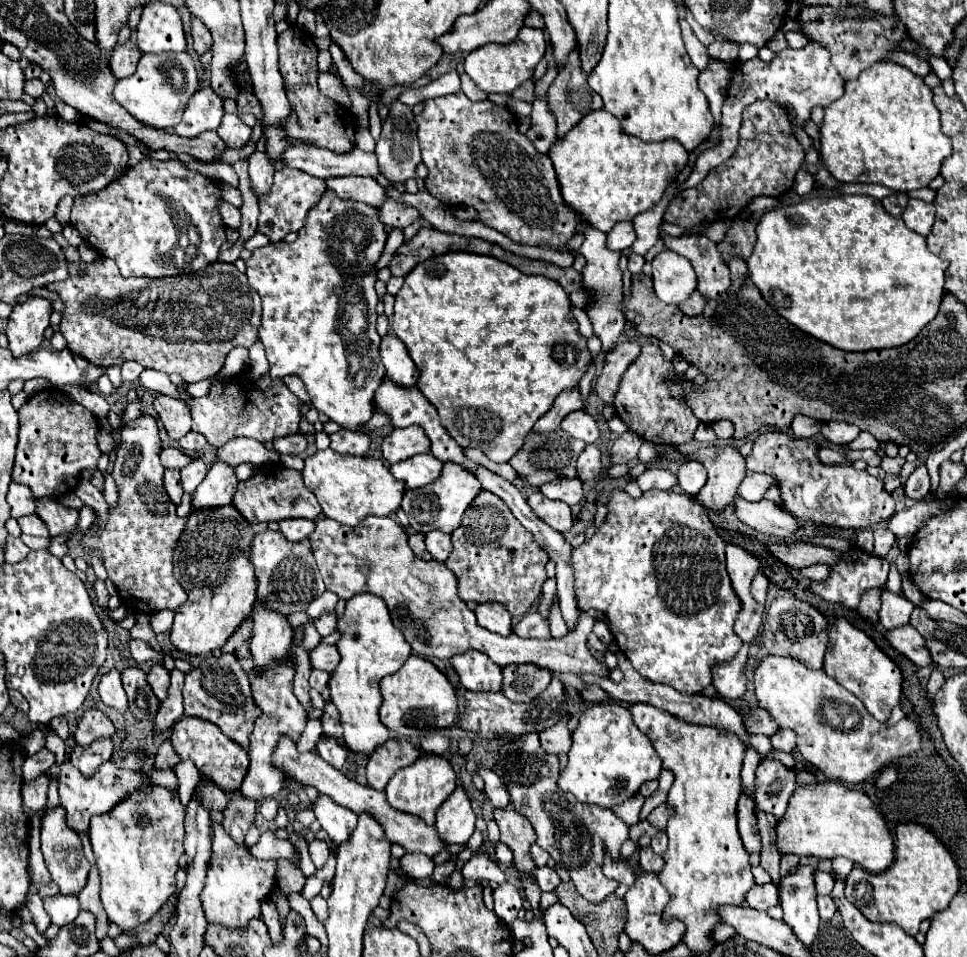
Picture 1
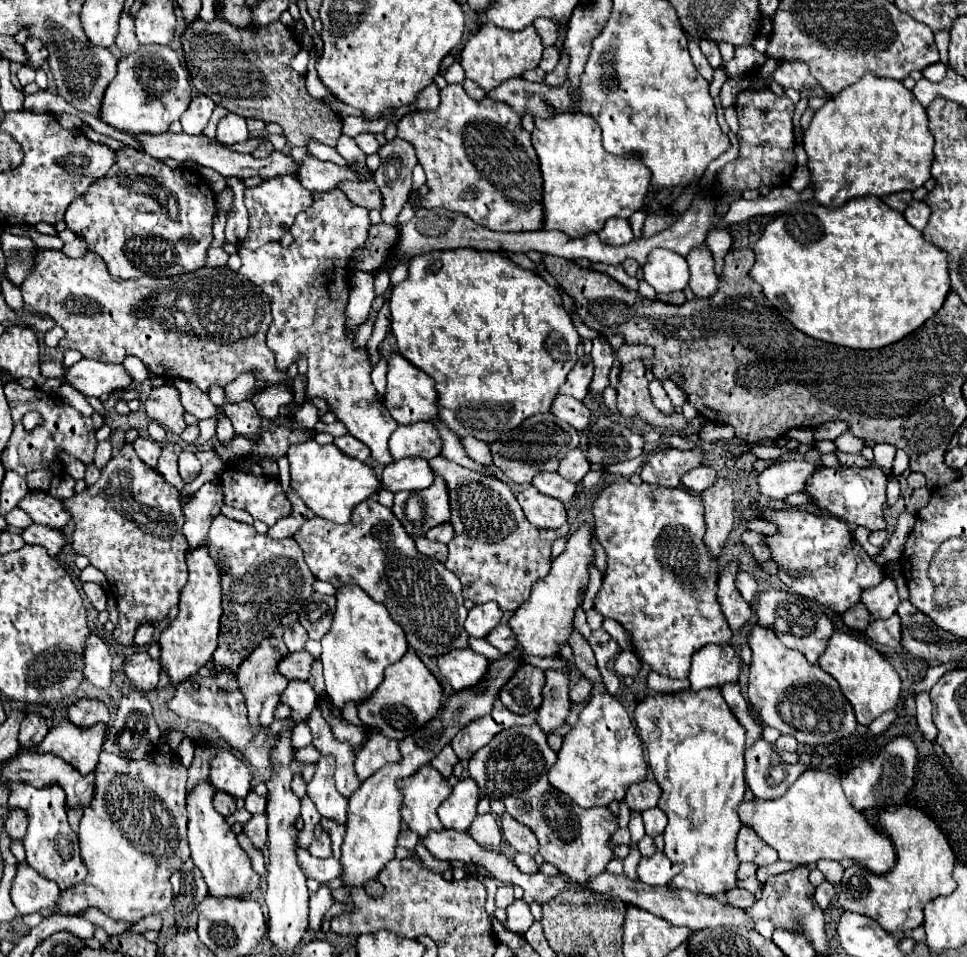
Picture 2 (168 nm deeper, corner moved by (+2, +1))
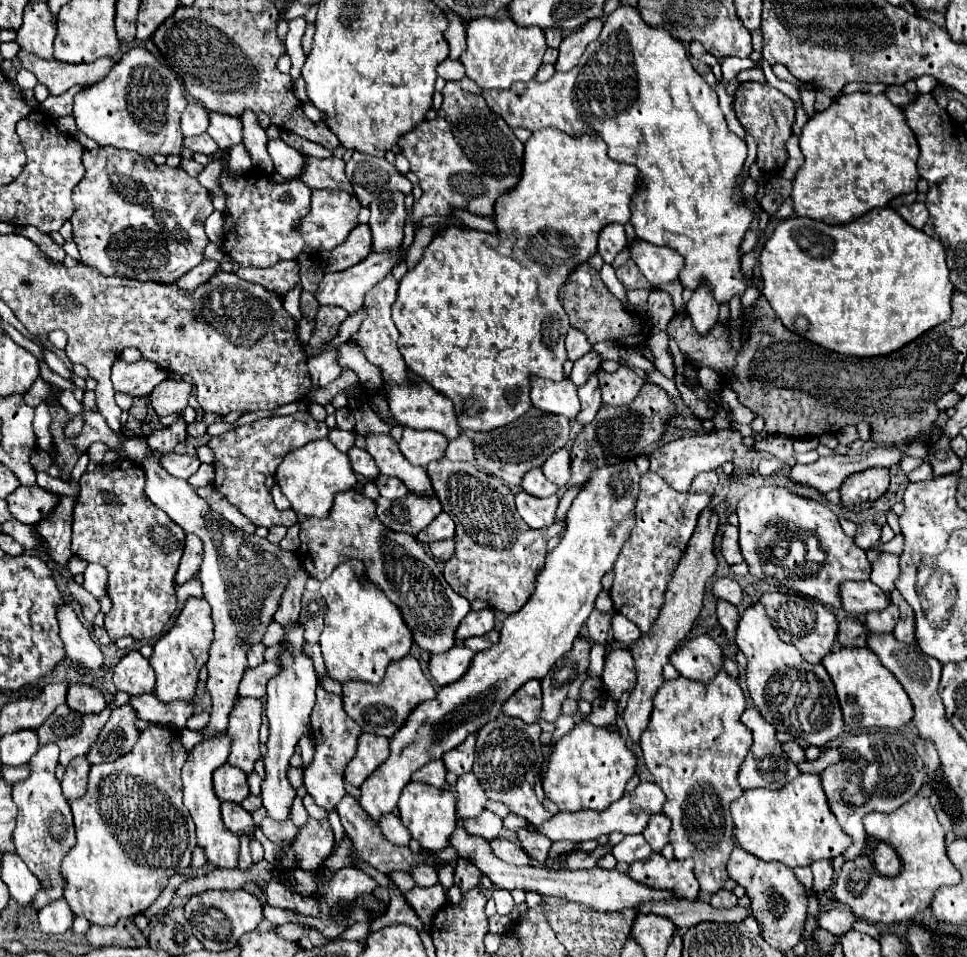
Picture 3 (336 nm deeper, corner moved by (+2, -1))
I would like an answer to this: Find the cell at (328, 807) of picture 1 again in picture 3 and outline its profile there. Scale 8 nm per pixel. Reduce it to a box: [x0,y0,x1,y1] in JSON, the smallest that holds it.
[303,686,361,810]

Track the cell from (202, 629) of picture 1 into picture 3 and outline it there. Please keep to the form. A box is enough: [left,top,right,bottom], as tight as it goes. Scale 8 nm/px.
[149,598,213,702]

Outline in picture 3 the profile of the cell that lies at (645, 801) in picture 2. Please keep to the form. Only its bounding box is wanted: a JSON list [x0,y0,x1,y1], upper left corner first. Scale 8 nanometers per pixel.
[503,782,665,842]

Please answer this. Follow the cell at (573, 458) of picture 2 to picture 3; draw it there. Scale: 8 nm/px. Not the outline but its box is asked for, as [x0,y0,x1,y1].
[541,448,571,496]

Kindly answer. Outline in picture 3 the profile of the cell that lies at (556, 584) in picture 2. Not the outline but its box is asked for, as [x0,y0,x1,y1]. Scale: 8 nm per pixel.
[359,462,639,822]

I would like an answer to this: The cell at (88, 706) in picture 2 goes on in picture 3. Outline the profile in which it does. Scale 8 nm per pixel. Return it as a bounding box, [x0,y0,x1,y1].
[67,684,107,714]

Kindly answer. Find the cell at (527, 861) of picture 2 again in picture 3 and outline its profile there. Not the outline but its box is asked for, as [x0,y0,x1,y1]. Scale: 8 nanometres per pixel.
[489,838,529,866]

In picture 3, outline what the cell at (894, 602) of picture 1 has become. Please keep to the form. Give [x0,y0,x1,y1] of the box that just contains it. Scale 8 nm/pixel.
[839,580,889,616]

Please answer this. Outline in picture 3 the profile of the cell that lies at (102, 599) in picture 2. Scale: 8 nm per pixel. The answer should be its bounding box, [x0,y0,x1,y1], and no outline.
[67,580,99,624]

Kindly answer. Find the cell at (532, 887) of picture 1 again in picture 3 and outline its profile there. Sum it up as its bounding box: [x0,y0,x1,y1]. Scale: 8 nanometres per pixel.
[517,830,553,863]

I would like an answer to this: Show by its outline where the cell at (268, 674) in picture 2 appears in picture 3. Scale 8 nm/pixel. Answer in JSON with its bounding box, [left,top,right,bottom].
[227,698,263,774]

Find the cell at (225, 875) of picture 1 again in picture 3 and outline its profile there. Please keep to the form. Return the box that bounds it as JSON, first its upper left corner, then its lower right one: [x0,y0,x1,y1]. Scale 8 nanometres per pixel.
[183,732,239,868]

